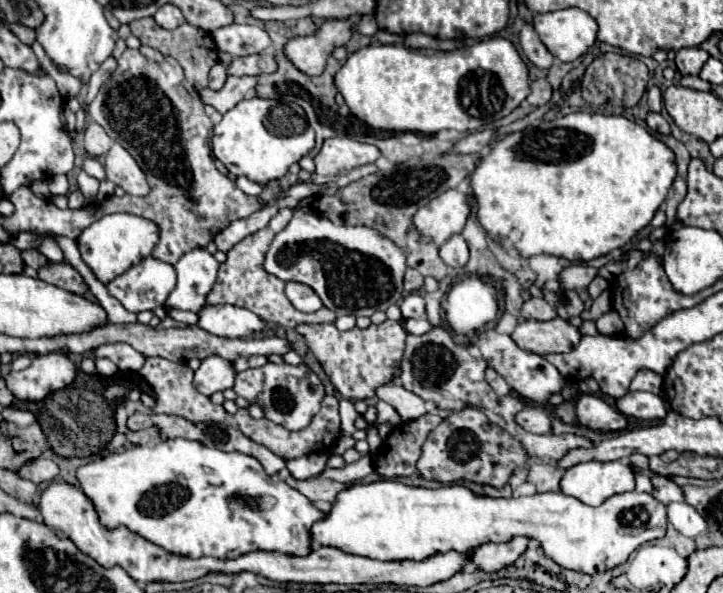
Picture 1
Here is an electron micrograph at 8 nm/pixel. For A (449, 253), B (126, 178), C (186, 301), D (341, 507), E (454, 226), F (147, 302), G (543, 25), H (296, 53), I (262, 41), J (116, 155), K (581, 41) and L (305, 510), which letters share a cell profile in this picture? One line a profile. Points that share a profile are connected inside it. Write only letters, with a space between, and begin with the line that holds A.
A
B J
C
D
E
F
G K
H
I
L

